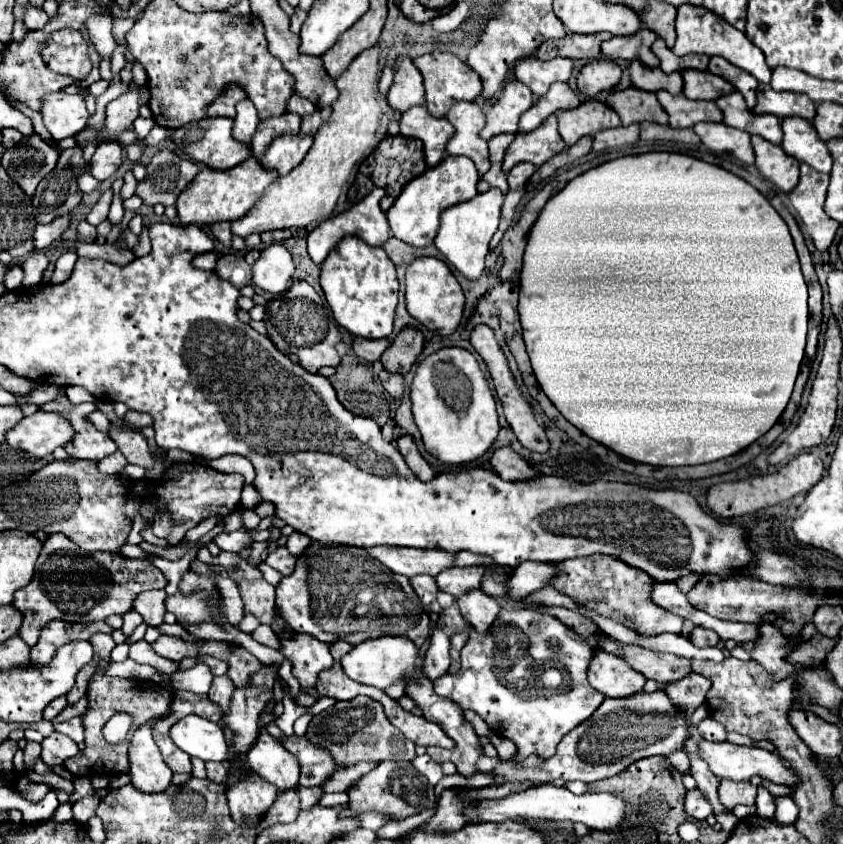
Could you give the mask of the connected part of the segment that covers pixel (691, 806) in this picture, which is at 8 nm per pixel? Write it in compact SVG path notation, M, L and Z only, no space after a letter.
M693 789L693 791L689 791L687 797L685 797L685 811L687 811L693 819L703 821L703 819L711 813L711 805L703 799L703 795L701 795L697 789Z

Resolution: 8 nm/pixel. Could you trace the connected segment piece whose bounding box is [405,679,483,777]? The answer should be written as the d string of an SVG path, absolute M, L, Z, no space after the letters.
M423 679L423 683L411 683L411 687L405 687L405 695L409 699L413 699L413 703L421 709L423 717L437 723L453 741L455 741L455 747L453 749L439 749L439 747L429 747L427 753L431 759L435 761L453 761L457 765L457 773L463 775L463 777L471 777L475 775L475 763L477 759L483 755L483 747L477 739L477 733L473 731L473 727L463 719L463 711L459 705L451 703L451 699L447 697L441 697L433 691L433 683L429 679Z

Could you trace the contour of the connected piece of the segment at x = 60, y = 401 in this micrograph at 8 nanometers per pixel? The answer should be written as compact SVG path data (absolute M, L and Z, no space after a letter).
M59 395L55 401L49 401L45 405L41 405L43 411L53 411L63 415L73 431L75 431L75 439L71 439L71 443L65 443L63 449L77 459L95 459L101 461L103 457L111 455L117 451L117 445L113 443L113 439L101 431L97 431L93 427L93 423L89 421L89 413L95 411L93 403L79 403L73 405L67 395Z

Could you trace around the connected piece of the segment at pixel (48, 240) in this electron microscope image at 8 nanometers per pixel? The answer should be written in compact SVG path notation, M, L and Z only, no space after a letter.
M63 215L47 225L37 225L33 235L33 251L45 251L53 241L61 237L61 233L69 227L69 215Z

